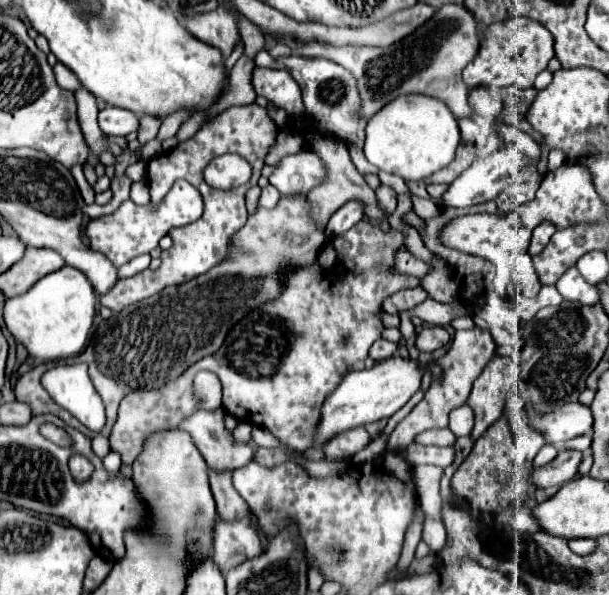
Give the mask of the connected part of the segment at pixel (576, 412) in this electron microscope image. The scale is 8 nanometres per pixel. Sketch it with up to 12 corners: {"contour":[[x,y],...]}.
{"contour":[[569,402],[545,416],[525,420],[545,442],[561,446],[587,434],[591,408]]}

